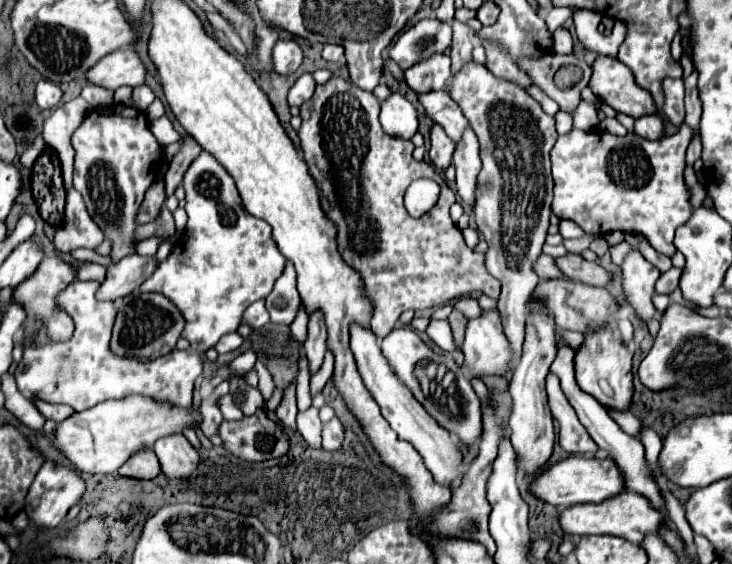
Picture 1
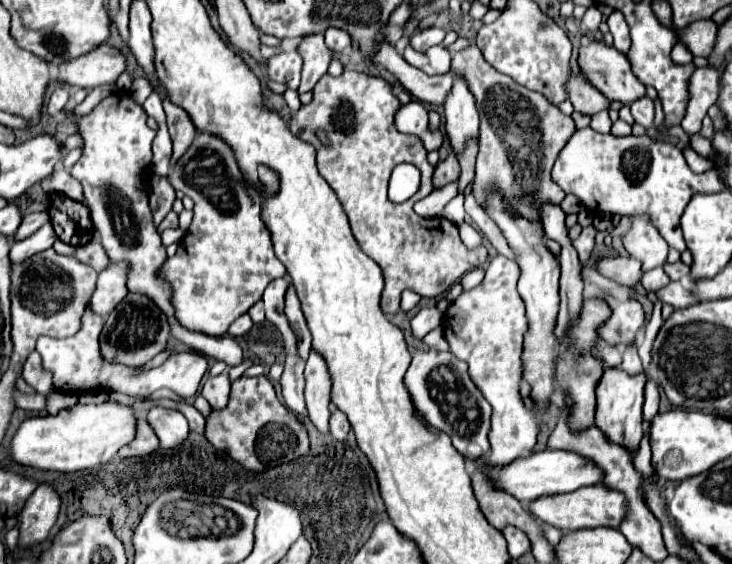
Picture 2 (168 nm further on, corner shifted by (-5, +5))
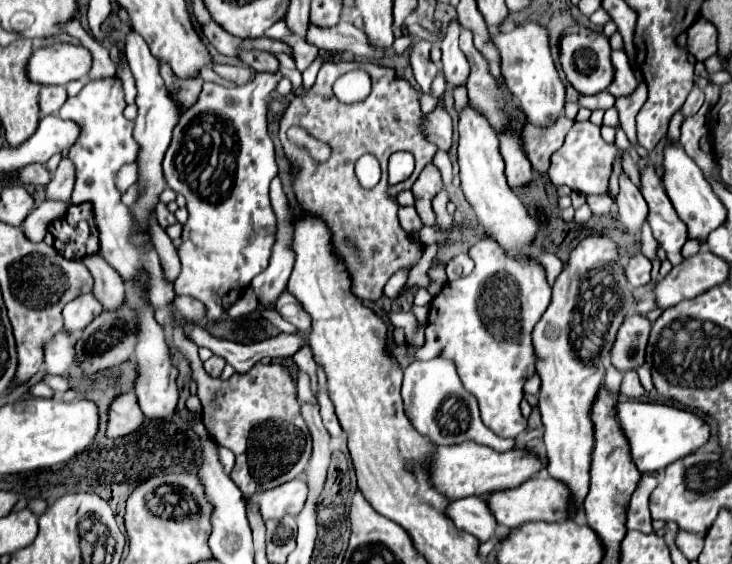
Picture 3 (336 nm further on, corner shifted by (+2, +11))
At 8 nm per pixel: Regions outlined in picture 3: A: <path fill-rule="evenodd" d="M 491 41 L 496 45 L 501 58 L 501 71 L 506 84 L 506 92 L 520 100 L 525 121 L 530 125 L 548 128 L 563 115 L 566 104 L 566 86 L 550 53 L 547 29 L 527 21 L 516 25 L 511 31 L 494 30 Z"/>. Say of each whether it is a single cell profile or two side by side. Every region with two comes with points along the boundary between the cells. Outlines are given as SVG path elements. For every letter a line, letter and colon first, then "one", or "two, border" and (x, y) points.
A: one

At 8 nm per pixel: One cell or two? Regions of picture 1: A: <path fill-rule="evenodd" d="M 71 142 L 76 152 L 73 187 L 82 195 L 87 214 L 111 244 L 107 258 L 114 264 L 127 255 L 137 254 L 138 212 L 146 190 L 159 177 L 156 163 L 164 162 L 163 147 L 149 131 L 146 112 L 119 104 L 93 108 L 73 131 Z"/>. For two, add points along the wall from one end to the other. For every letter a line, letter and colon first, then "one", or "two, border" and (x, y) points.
A: one

